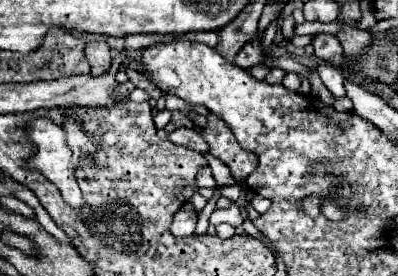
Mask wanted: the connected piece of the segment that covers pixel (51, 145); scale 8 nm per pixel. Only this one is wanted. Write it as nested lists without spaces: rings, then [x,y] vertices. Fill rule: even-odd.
[[[39,118],[37,122],[29,124],[27,136],[39,148],[37,154],[27,162],[29,168],[39,170],[49,182],[53,182],[61,190],[61,194],[63,194],[63,198],[65,198],[65,202],[69,206],[73,206],[73,208],[85,206],[83,196],[81,196],[81,190],[79,190],[77,180],[75,180],[73,174],[75,174],[75,168],[77,168],[79,160],[83,156],[91,156],[91,152],[95,152],[95,142],[89,140],[87,132],[83,132],[81,124],[77,124],[77,122],[65,122],[63,126],[57,126],[53,122],[49,122],[47,118]]]

